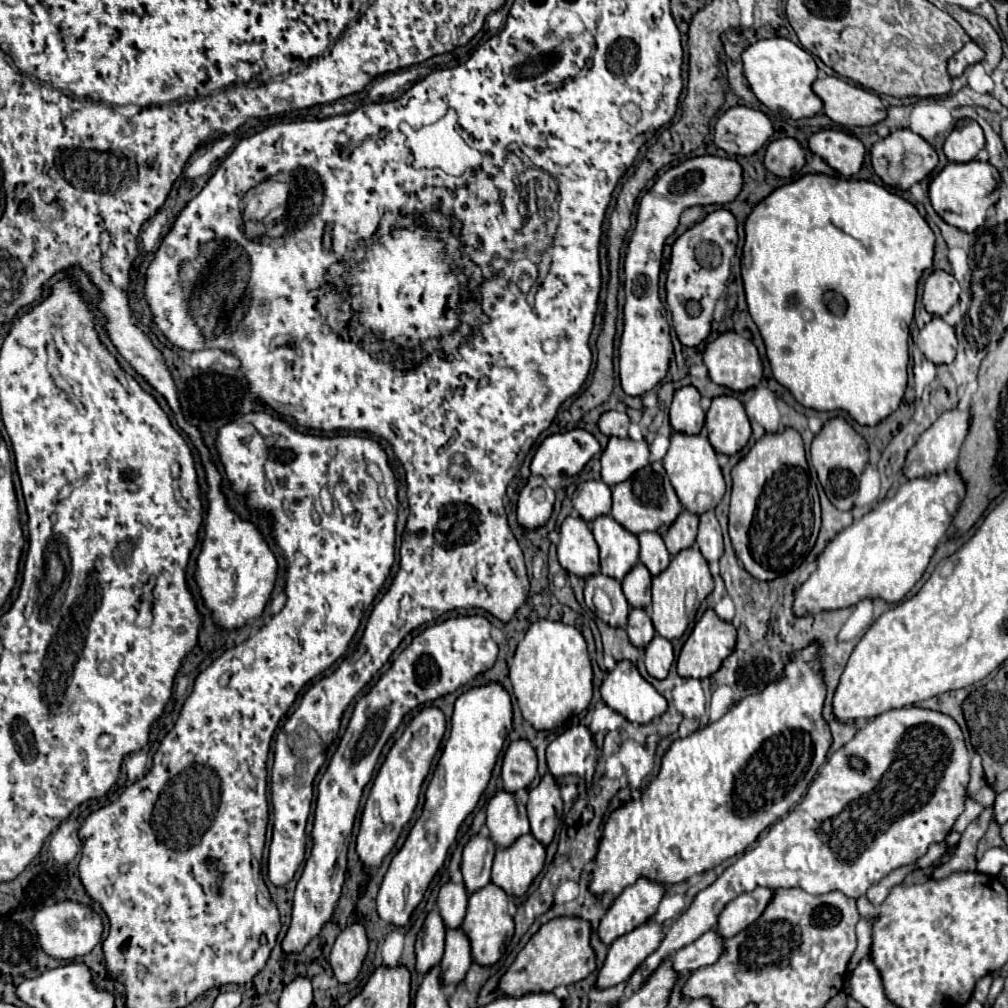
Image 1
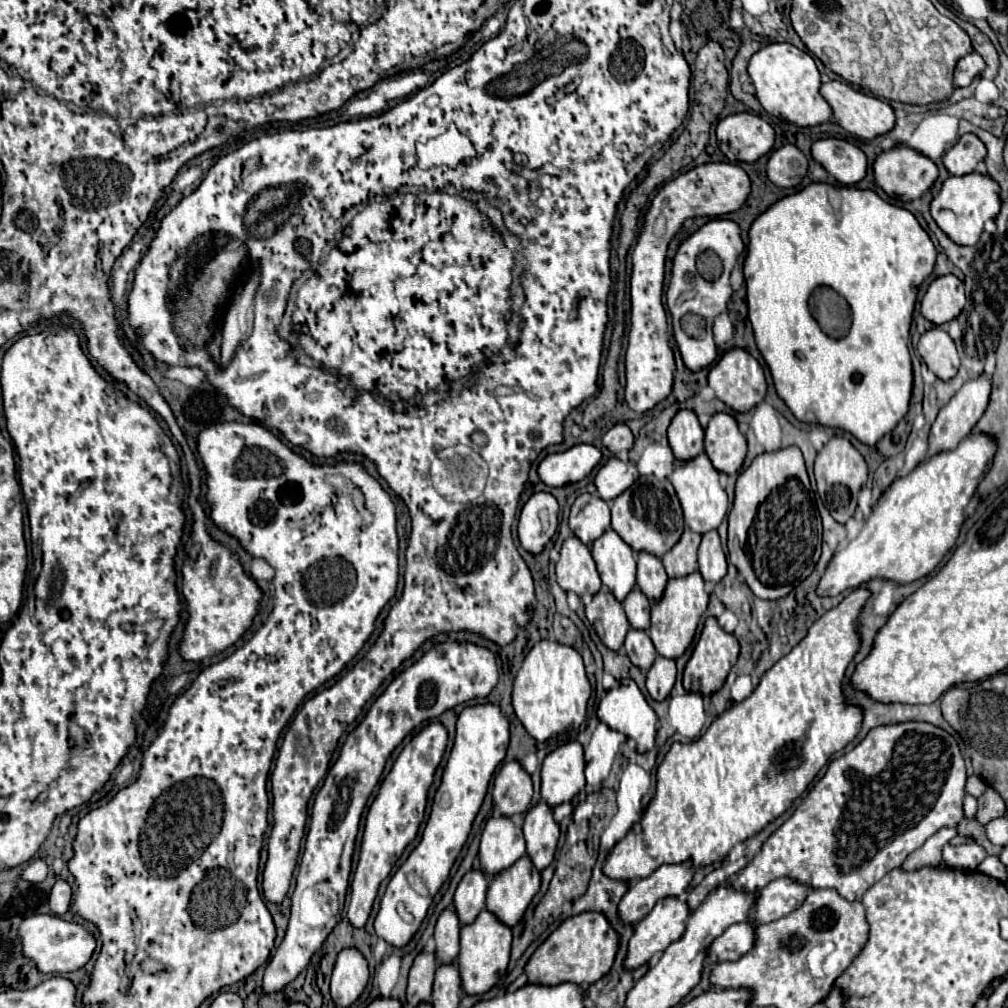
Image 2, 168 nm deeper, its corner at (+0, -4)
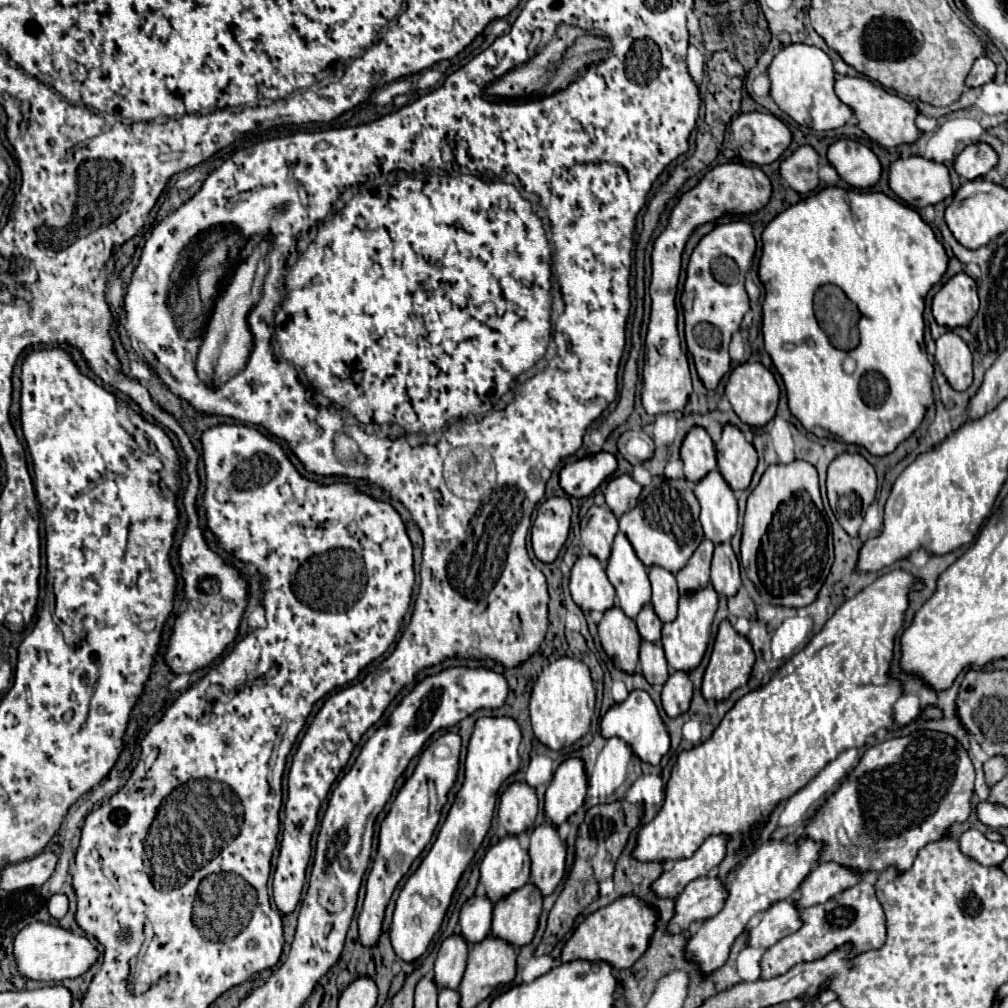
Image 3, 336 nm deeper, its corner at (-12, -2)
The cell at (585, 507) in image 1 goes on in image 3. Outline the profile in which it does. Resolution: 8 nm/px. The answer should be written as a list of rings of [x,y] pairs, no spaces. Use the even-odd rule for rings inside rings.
[[[592,505],[580,521],[582,543],[602,563],[610,557],[612,539],[618,533],[618,517],[606,505]]]

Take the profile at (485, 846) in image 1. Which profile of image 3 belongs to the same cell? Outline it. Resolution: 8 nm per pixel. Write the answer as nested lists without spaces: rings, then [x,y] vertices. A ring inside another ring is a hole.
[[[476,889],[476,893],[462,905],[460,933],[468,943],[482,941],[490,933],[490,925],[492,925],[492,901],[484,895],[484,889]]]

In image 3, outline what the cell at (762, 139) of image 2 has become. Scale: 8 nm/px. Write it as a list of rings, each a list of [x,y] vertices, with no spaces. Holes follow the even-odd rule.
[[[740,113],[732,119],[730,131],[744,161],[766,165],[776,161],[790,145],[790,129],[772,113]]]

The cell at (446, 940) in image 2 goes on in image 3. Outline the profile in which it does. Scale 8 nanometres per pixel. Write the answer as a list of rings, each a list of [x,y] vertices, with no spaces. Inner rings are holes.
[[[454,933],[448,939],[444,939],[438,959],[434,965],[434,981],[438,987],[458,987],[466,969],[468,959],[468,943],[464,935]]]

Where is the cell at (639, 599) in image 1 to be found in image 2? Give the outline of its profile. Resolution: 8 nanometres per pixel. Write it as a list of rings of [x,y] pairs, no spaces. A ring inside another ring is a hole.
[[[634,587],[622,605],[624,605],[626,617],[630,621],[630,627],[646,631],[648,623],[650,623],[650,601],[646,599],[646,595],[638,587]]]

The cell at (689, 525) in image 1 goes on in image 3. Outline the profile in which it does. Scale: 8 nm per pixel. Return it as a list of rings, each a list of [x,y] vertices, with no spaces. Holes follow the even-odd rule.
[[[702,539],[702,543],[694,551],[694,555],[688,559],[688,563],[676,573],[680,593],[696,591],[710,583],[712,551],[714,551],[714,543],[710,539]]]

